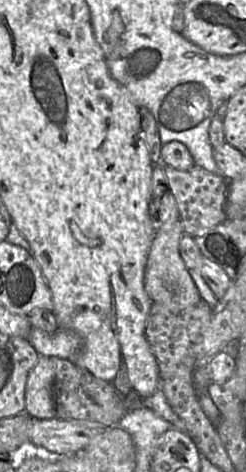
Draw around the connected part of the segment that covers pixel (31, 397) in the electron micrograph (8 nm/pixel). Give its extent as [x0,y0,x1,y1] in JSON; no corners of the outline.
[25,356,55,419]

